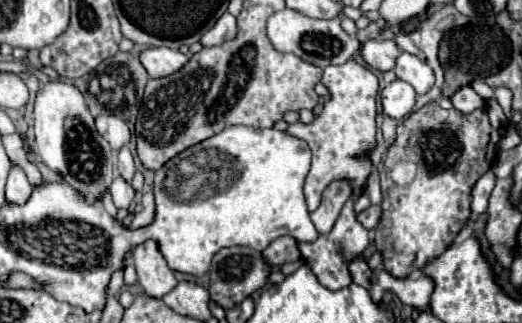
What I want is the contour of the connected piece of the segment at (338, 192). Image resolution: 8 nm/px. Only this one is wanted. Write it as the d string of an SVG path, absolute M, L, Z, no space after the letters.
M348 179L344 181L332 181L322 193L322 201L316 211L312 211L312 223L318 229L318 233L328 233L338 219L344 203L352 197L354 189Z

